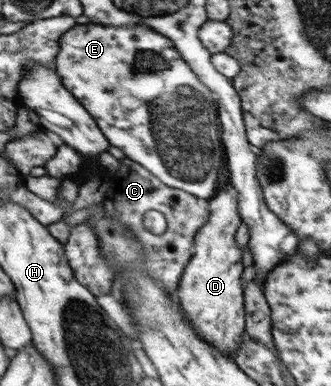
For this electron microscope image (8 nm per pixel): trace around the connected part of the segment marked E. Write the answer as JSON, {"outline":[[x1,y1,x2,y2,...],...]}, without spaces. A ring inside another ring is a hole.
{"outline":[[90,22,74,25,68,33,61,37,60,45,61,52,58,53,55,61,57,74,62,78,64,85,73,93,74,98,77,98,78,103,94,117,97,125,101,127,115,150,120,149,130,160,141,164,148,172,151,172,168,186,185,190,201,199,209,200,216,194,218,170,222,170,226,163,225,150,220,137,221,129,218,124,218,110,216,110,218,108,218,98,216,94,198,80,197,74,194,74,194,71,183,61,169,38,146,26,114,28,114,26,100,26,100,24]]}

